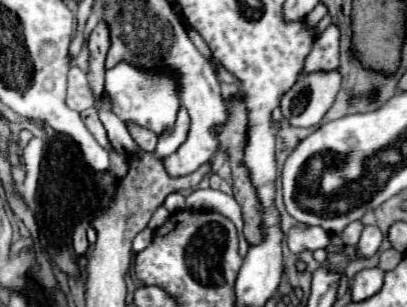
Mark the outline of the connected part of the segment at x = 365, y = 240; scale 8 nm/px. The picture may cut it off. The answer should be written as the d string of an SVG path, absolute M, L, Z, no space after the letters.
M366 226L362 230L362 236L360 236L358 244L356 244L356 258L372 258L380 248L382 238L384 236L382 236L378 226Z

